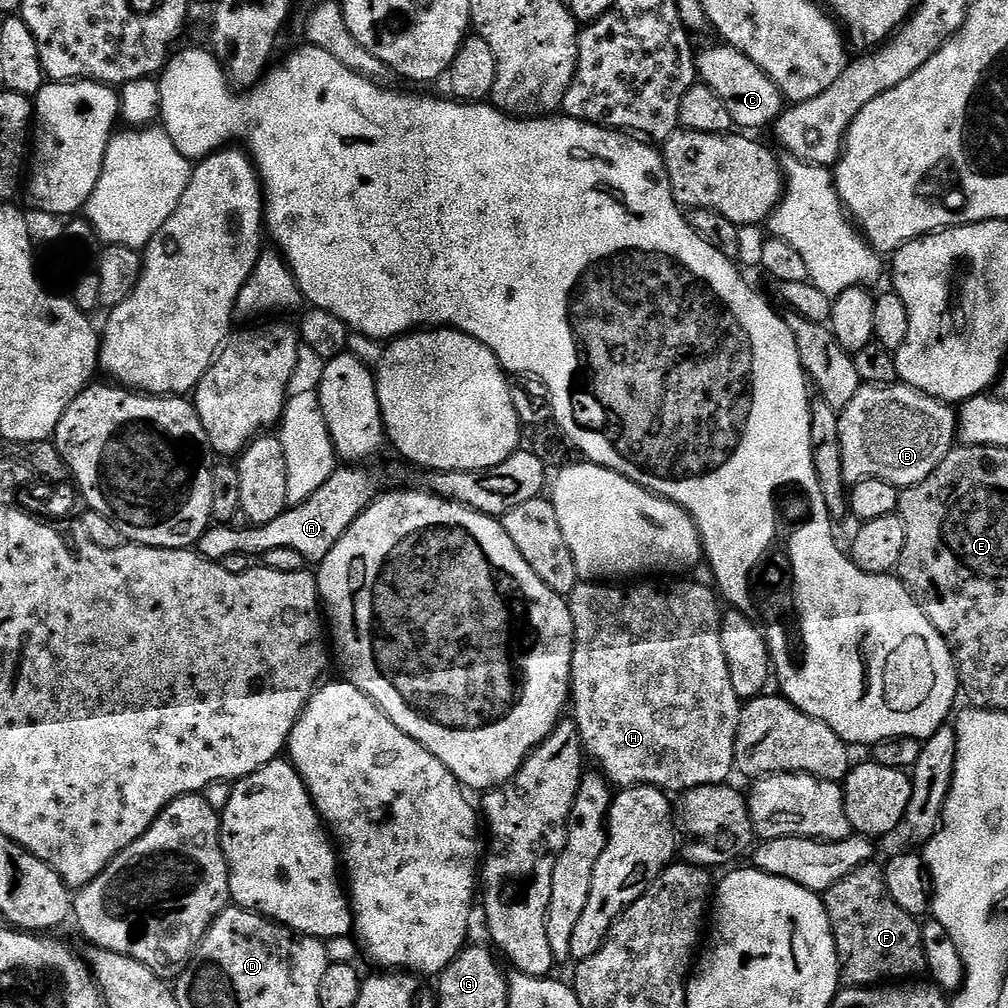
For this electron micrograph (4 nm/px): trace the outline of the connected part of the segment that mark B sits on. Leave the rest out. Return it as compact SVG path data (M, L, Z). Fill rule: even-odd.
M899 382L887 386L862 386L850 406L839 413L838 438L842 446L842 474L845 485L851 486L878 478L882 482L890 482L898 489L906 489L920 484L942 463L957 443L955 407L945 401L936 400L925 392L917 392Z

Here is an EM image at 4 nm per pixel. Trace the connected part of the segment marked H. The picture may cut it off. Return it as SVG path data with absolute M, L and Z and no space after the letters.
M580 582L566 597L572 619L571 719L575 720L576 728L580 731L580 741L584 744L587 759L591 763L593 760L601 768L599 771L603 779L617 789L638 788L648 784L652 788L663 788L669 794L683 794L689 788L725 783L729 779L727 776L733 775L736 766L736 735L742 702L734 694L734 686L730 686L730 670L726 654L722 654L722 608L716 605L717 593L704 584L664 584L659 588L656 584L648 583L652 582L636 582L633 588L624 588L628 586L613 586L608 582Z

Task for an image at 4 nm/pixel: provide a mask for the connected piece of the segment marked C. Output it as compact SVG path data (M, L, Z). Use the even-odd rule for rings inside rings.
M727 46L720 48L699 49L696 56L696 71L699 79L708 85L714 94L722 100L726 111L730 113L733 125L740 130L752 130L748 128L764 128L775 125L781 112L786 107L784 95L774 86L774 82L746 54Z

